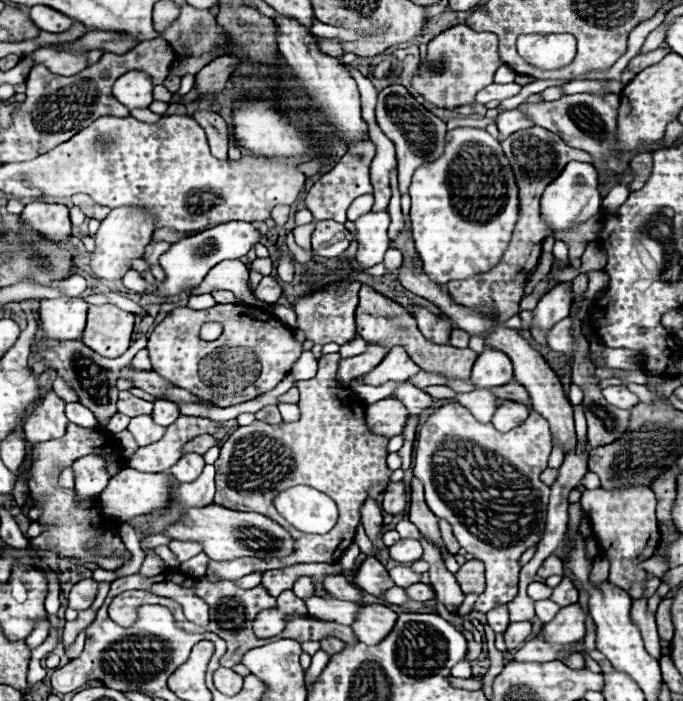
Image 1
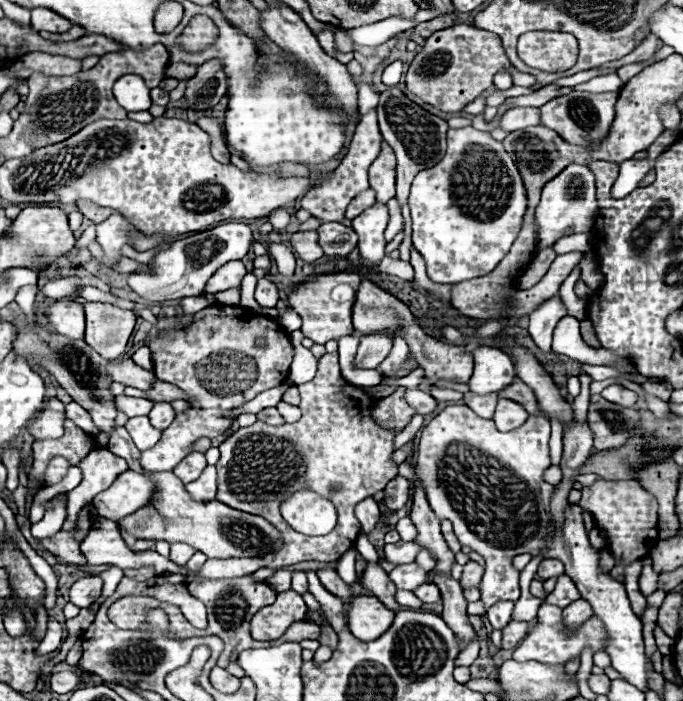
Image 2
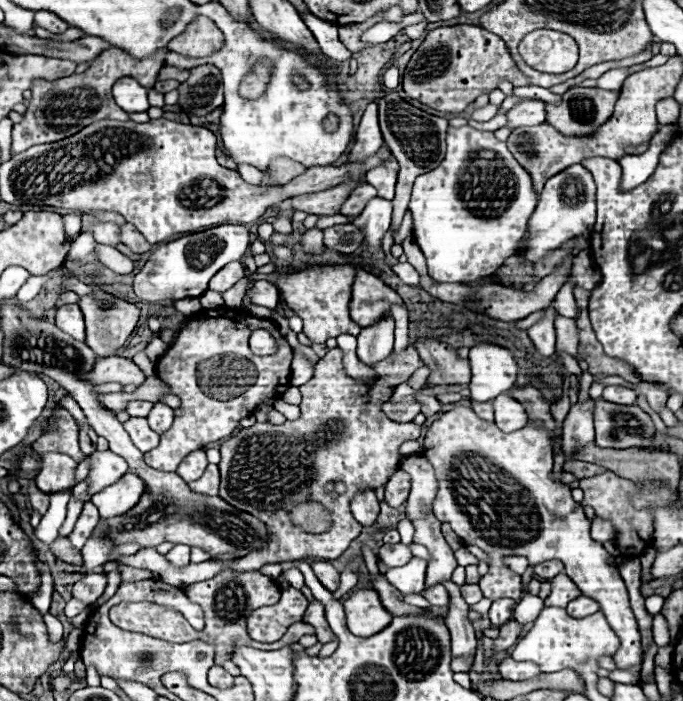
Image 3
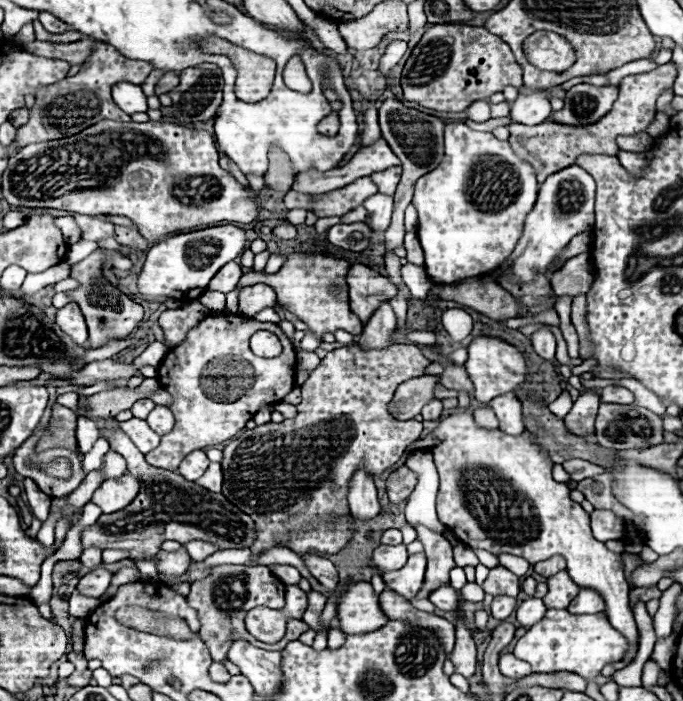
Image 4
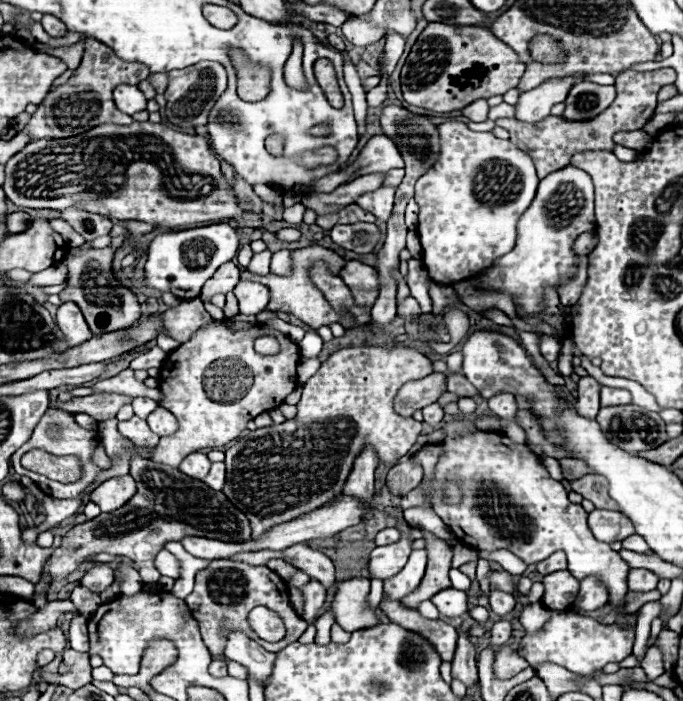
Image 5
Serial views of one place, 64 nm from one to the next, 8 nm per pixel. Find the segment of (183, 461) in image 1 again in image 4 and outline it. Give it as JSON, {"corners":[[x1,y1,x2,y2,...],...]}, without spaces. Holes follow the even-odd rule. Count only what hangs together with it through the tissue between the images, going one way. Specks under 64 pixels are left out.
{"corners":[[194,450,180,462,178,474,182,474,188,482,194,482,206,472,208,464,210,464,210,460,206,458,206,452,204,450]]}

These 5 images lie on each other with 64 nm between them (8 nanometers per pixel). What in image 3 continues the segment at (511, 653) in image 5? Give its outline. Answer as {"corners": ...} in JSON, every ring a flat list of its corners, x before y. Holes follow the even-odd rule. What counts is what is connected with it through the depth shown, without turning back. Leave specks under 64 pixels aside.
{"corners":[[512,658,502,660,500,666,498,666,498,670,500,670,500,676,504,680,514,680,514,682,522,682,522,680,536,678,536,676,542,674,538,670,538,666,534,666,534,662,516,662]]}

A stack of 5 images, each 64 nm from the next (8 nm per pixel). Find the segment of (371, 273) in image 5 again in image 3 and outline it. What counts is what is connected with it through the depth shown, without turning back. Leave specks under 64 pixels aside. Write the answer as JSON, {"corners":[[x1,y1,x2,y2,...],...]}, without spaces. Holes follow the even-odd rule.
{"corners":[[358,268,358,276,352,286,352,302,350,302,352,320,360,328,366,328,366,326,382,320,390,312,392,304,402,306,404,302,380,278]]}

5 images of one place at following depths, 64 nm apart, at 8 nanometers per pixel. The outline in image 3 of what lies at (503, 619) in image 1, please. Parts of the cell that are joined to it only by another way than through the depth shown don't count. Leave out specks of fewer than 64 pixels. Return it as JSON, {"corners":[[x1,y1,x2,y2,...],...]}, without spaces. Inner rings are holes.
{"corners":[[502,598,502,600,496,600,488,612,488,618,490,622,498,628,502,624,506,624,510,618,512,618,512,610,516,606,516,600,510,600,510,598]]}

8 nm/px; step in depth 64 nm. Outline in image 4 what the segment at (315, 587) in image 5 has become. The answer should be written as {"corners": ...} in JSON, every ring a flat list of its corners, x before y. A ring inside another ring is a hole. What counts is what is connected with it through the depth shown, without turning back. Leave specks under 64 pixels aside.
{"corners":[[310,592,308,594,308,608,304,612,304,622,314,630,314,632,320,632,322,626,320,626,320,618,322,618,322,610,324,610,324,604,326,604,326,598,318,592]]}

